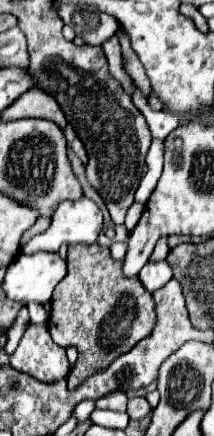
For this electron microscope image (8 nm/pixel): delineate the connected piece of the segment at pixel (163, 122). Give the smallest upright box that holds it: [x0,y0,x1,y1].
[132,90,192,140]

